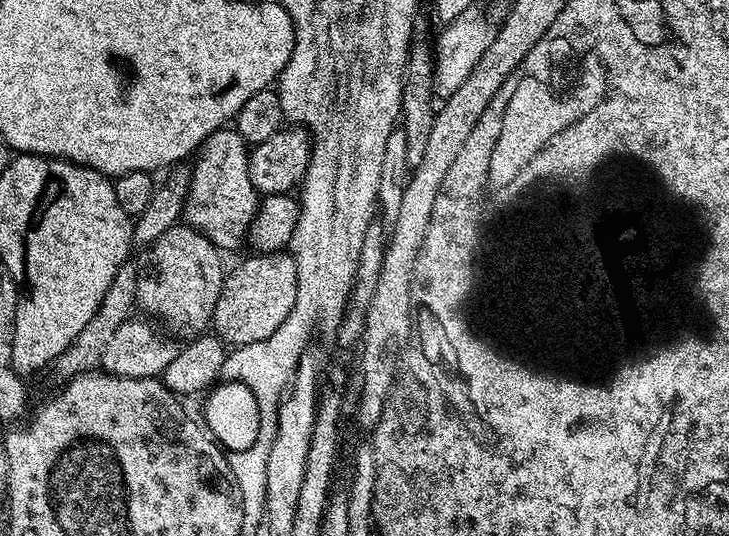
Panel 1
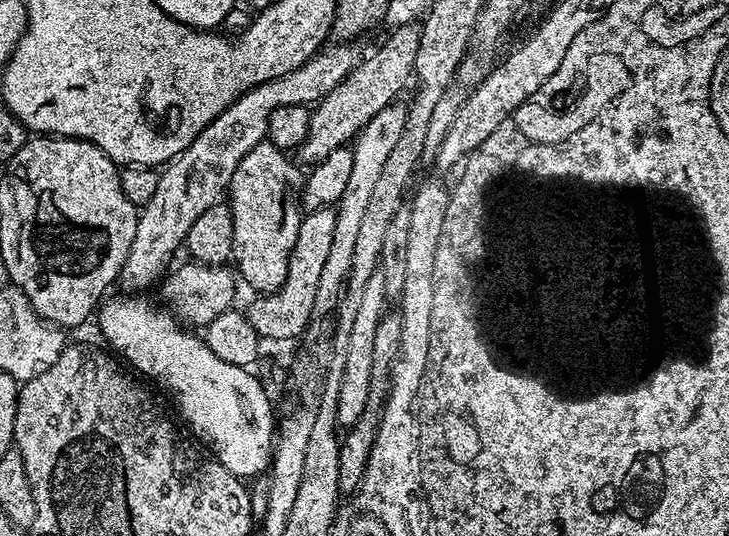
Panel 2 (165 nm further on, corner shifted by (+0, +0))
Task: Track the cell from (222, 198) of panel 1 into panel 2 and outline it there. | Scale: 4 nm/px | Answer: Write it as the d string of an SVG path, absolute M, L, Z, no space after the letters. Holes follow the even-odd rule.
M265 138L238 162L238 168L234 170L231 182L228 183L226 203L232 210L234 222L234 246L232 247L232 260L237 273L253 288L253 293L267 294L276 292L286 282L286 274L290 266L290 258L294 246L298 242L300 233L300 220L288 220L288 204L284 199L288 196L288 188L292 192L299 193L302 188L302 172L288 161L289 153L285 149L273 144Z

